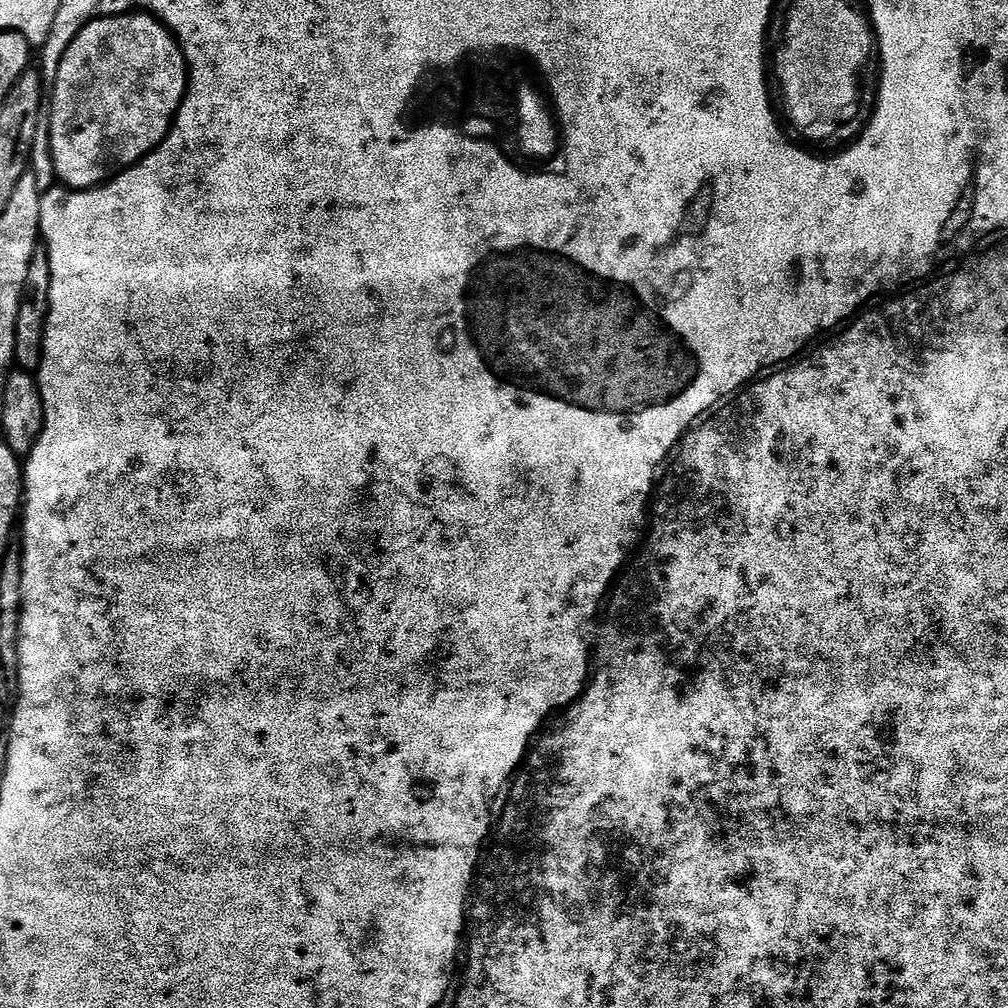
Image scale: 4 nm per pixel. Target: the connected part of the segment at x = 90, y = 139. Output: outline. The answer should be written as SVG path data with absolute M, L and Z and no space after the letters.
M136 10L131 14L104 14L99 18L89 19L83 30L73 38L70 46L60 57L58 74L50 84L50 107L46 112L46 132L48 128L48 148L52 151L52 168L56 171L57 178L60 179L57 181L73 190L95 188L105 183L113 173L119 174L149 156L168 137L168 132L172 129L173 122L176 121L180 103L187 93L188 61L184 58L184 50L180 47L180 41L160 23L157 17L143 10Z

